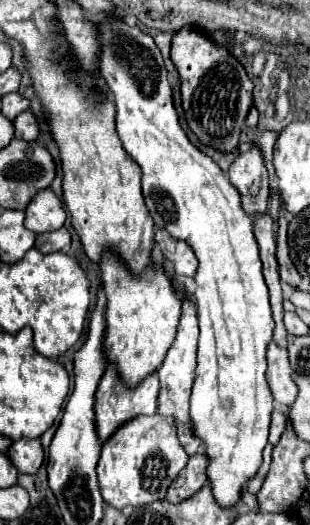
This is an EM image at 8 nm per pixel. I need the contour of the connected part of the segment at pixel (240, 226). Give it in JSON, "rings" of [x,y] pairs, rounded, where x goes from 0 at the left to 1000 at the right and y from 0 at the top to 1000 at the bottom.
{"rings":[[[348,32],[355,44],[316,44],[316,55],[323,55],[323,82],[329,82],[329,109],[323,109],[323,139],[348,162],[348,173],[361,177],[368,185],[368,196],[374,196],[374,246],[381,246],[381,257],[394,265],[394,276],[400,284],[413,288],[413,295],[452,314],[458,322],[458,368],[465,368],[465,379],[471,379],[471,394],[497,417],[497,429],[503,432],[523,432],[535,436],[548,448],[561,448],[568,455],[587,455],[600,459],[632,493],[639,493],[639,516],[632,516],[632,543],[639,550],[626,554],[626,570],[632,570],[632,589],[639,589],[639,619],[645,619],[645,650],[639,650],[639,699],[632,699],[632,722],[626,722],[626,737],[619,737],[619,756],[613,756],[613,806],[619,806],[619,825],[626,832],[639,832],[658,848],[658,867],[671,870],[671,893],[665,893],[665,905],[671,905],[671,916],[677,916],[677,928],[684,928],[684,943],[697,950],[697,958],[723,970],[748,970],[768,954],[774,954],[774,939],[787,935],[800,912],[813,912],[826,905],[826,897],[839,893],[845,886],[845,859],[865,844],[865,813],[871,813],[871,790],[884,783],[877,775],[877,749],[871,749],[871,737],[858,730],[858,661],[865,653],[877,650],[877,630],[884,630],[884,608],[877,608],[877,592],[871,592],[871,573],[865,573],[865,547],[852,539],[852,524],[845,524],[845,497],[839,497],[839,486],[832,486],[832,463],[819,455],[819,444],[813,444],[813,417],[781,402],[781,390],[774,390],[774,371],[768,364],[748,356],[748,349],[729,341],[723,326],[671,299],[658,295],[652,288],[639,288],[600,261],[600,253],[587,250],[581,234],[574,234],[574,219],[568,219],[568,208],[561,208],[561,196],[555,196],[555,170],[548,170],[548,158],[535,150],[535,128],[529,128],[529,116],[523,116],[523,105],[516,105],[516,93],[503,90],[497,74],[471,63],[458,63],[445,51],[419,51],[406,48],[406,40],[394,44],[381,32]]]}

